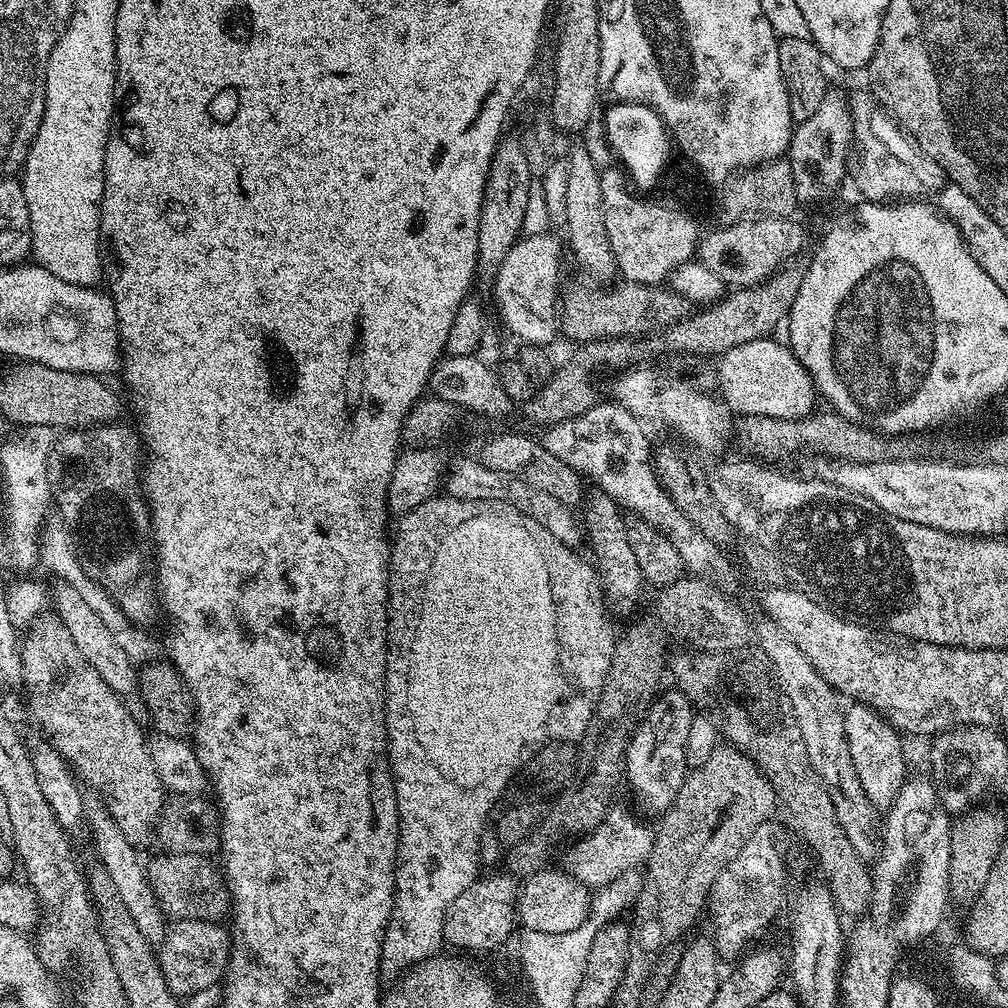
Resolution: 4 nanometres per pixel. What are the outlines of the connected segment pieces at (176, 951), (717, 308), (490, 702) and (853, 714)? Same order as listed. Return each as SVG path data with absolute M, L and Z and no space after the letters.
M182 920L173 928L176 929L173 932L171 929L167 933L158 956L160 967L163 968L164 976L168 980L168 989L177 998L187 998L207 988L216 988L225 979L228 961L232 957L232 937L229 929L215 920Z
M783 268L775 275L769 276L764 283L752 285L749 288L735 289L734 294L725 295L718 303L708 306L708 314L692 320L680 330L682 338L683 353L690 353L691 350L726 349L726 346L733 348L742 345L744 342L765 339L779 323L787 317L793 306L794 298L797 297L801 288L803 275L801 271Z
M436 494L431 499L423 501L420 506L399 517L400 525L395 525L394 539L390 544L390 559L388 561L388 669L384 679L384 691L386 693L386 722L388 723L388 762L392 765L392 774L396 781L396 801L398 802L398 818L400 819L400 853L396 856L396 893L392 899L392 916L388 920L388 929L384 935L384 943L380 946L380 979L385 985L392 986L403 977L404 973L421 964L423 960L431 960L437 955L440 947L445 947L444 938L444 915L448 913L448 908L474 881L478 879L482 872L480 860L481 837L484 836L488 827L488 815L492 811L497 811L496 803L500 800L500 795L513 783L514 777L521 768L524 761L528 759L534 746L543 746L553 742L576 742L583 737L584 733L592 727L592 718L596 711L596 703L604 689L604 683L608 677L608 671L612 665L612 655L616 649L618 632L612 629L613 617L610 609L604 603L604 589L600 586L599 575L587 559L576 556L573 549L568 548L550 530L538 526L534 518L526 518L519 508L513 504L504 504L501 500L459 500L447 494Z
M856 702L846 714L846 741L849 742L850 755L858 779L862 782L865 796L877 810L887 810L898 798L906 779L904 773L904 744L901 733L889 724L874 708Z

